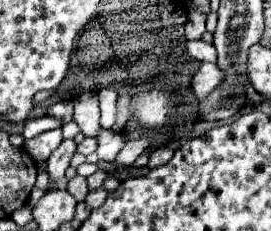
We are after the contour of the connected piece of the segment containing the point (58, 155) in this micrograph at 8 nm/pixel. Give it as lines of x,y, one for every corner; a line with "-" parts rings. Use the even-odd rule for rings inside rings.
63,139
61,145
51,153
47,159
47,173
49,173
49,189
55,187
55,181
65,175
65,169
71,163
71,157
75,155
77,143
73,139

